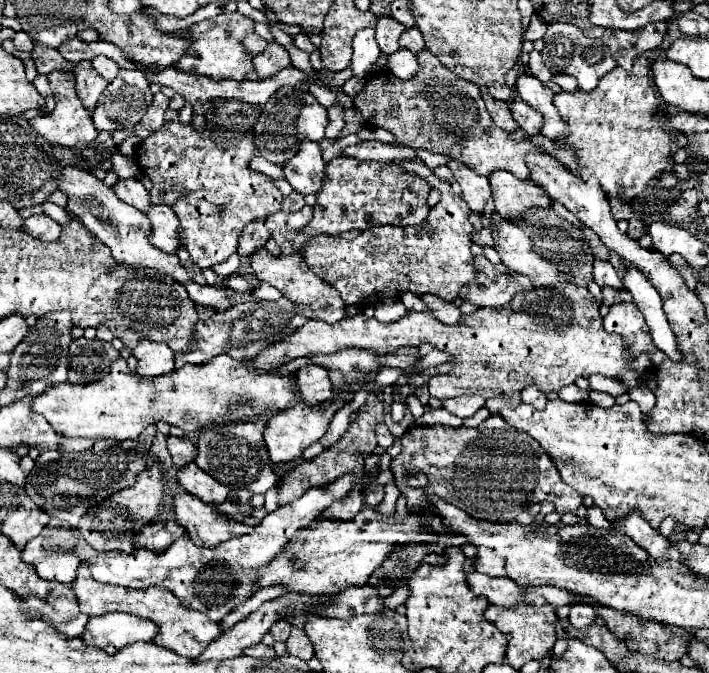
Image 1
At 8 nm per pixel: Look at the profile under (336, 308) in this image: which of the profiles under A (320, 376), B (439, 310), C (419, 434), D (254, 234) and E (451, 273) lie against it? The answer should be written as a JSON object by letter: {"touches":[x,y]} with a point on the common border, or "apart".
{"A":"apart","B":"apart","C":"apart","D":{"touches":[255,251]},"E":{"touches":[322,279]}}

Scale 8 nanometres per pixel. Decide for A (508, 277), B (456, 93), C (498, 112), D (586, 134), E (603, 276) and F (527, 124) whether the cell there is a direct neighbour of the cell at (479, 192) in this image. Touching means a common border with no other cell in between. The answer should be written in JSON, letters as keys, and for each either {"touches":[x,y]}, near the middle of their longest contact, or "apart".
{"A":"apart","B":{"touches":[469,167]},"C":"apart","D":"apart","E":"apart","F":"apart"}

